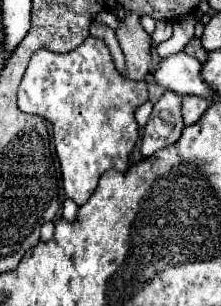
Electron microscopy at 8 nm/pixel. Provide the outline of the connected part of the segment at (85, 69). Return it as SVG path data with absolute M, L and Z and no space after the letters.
M88 37L82 45L64 55L56 55L52 51L36 51L18 87L18 107L24 113L42 115L54 125L54 145L60 159L64 191L66 197L74 199L78 205L82 205L94 193L102 173L106 173L108 169L128 169L128 155L132 153L134 143L138 139L138 123L134 119L134 109L146 99L146 85L136 85L134 81L124 79L116 71L108 47L102 39L96 37Z

